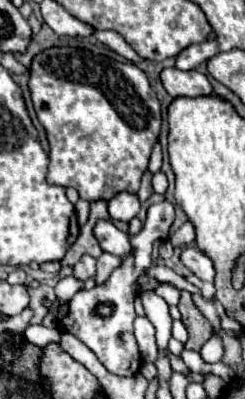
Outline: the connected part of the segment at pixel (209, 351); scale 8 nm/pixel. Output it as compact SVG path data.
M222 341L221 349L218 349L217 346L215 348L213 344L205 343L205 345L203 345L200 351L200 355L203 358L203 360L208 363L215 363L217 361L220 361L223 356L223 353L224 351Z

